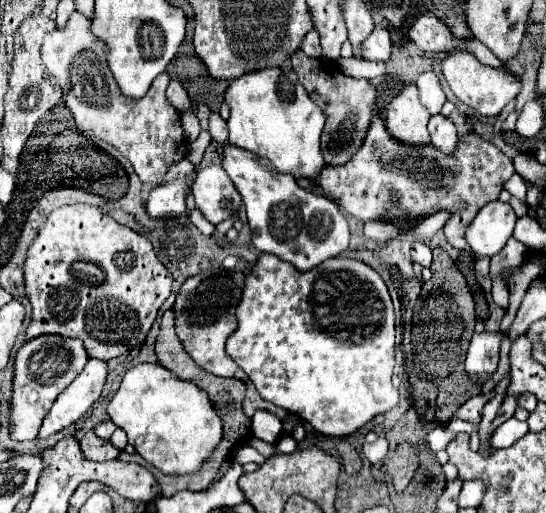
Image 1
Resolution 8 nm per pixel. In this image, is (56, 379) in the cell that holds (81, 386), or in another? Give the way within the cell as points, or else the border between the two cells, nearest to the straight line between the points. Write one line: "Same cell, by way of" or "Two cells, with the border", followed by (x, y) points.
Two cells, with the border (37, 439), (43, 425), (43, 420), (51, 411), (57, 396), (79, 376), (90, 359)

